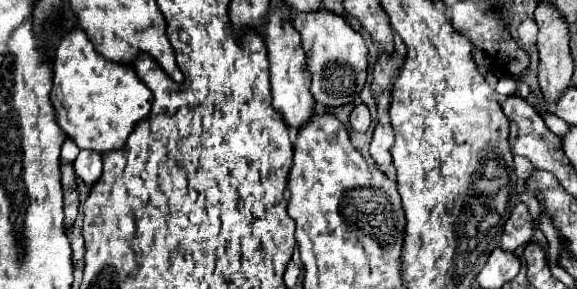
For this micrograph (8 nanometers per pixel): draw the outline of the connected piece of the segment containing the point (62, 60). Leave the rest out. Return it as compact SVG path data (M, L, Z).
M70 28L60 36L58 46L54 48L52 72L54 78L50 100L56 108L58 126L72 138L78 148L96 150L80 150L78 158L74 160L76 176L80 176L86 184L94 184L102 174L102 156L98 152L124 146L126 138L134 130L134 124L148 118L152 92L136 76L132 66L124 66L100 56L82 28Z

